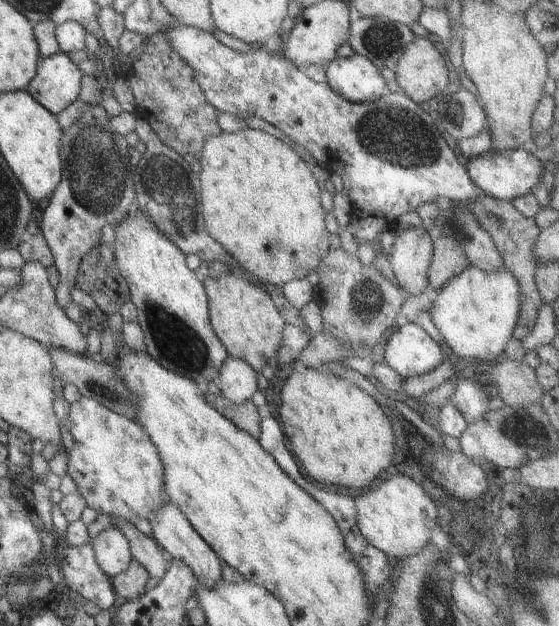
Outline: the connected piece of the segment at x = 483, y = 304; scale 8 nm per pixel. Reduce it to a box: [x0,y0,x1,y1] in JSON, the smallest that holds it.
[429,266,521,364]

